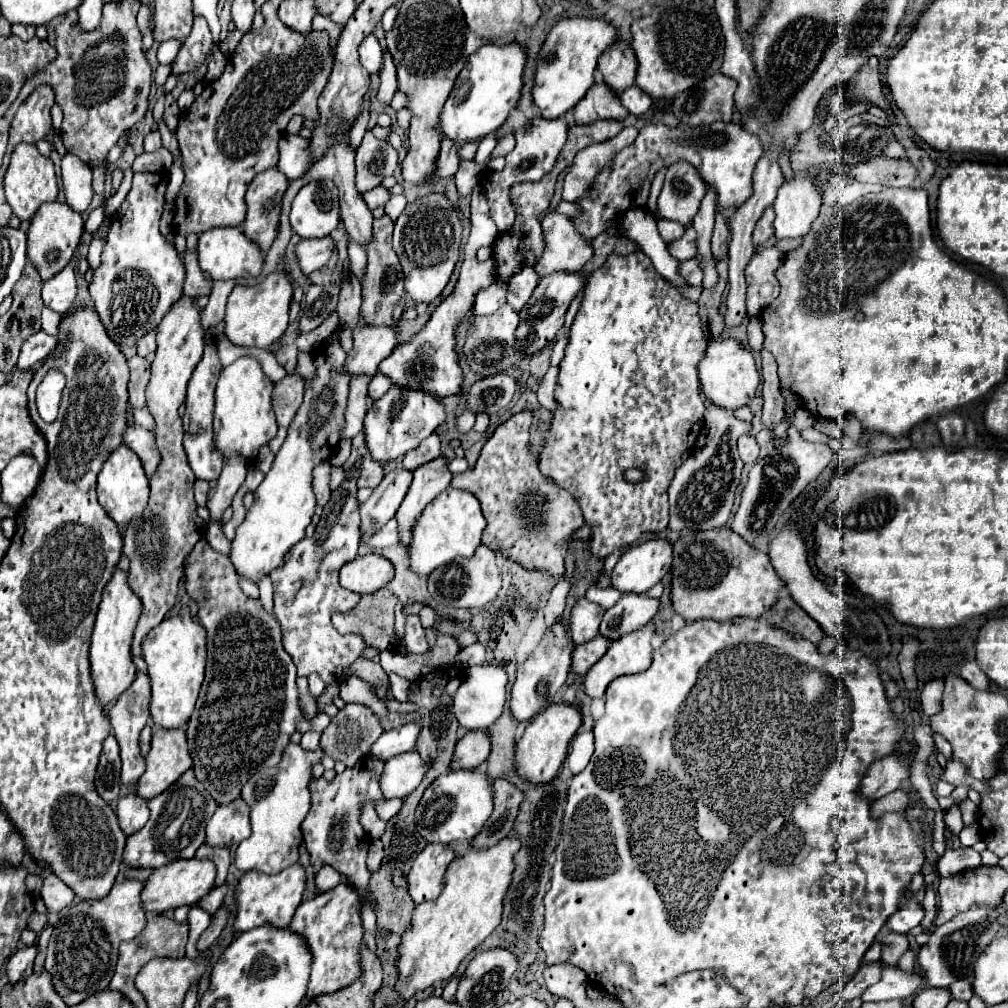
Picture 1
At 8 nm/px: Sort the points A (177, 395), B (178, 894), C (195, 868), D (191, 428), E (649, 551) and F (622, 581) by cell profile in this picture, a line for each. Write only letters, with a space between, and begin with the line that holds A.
A
B C
D
E F

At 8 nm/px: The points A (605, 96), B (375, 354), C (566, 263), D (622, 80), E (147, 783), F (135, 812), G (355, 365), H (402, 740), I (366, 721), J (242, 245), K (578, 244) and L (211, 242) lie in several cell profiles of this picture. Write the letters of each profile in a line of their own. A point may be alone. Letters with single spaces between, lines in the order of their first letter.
A
B G
C K
D
E
F
H
I
J L

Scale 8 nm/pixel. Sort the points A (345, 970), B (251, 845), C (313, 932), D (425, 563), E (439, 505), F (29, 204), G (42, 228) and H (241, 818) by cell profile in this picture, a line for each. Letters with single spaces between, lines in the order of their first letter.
A C
B
D E
F
G
H

